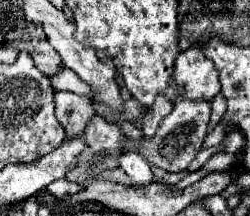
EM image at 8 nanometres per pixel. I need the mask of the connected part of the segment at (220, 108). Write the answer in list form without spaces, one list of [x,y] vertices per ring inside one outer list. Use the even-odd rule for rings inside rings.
[[[217,93],[217,95],[213,97],[211,105],[213,105],[213,111],[211,111],[211,121],[209,121],[209,131],[221,121],[221,117],[223,117],[223,113],[225,113],[225,109],[227,109],[225,95],[223,95],[223,93]]]

